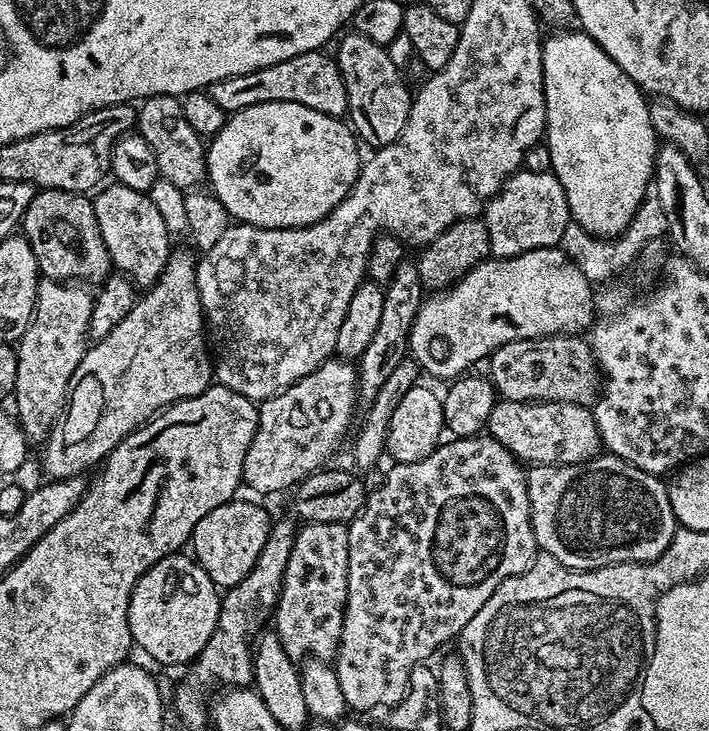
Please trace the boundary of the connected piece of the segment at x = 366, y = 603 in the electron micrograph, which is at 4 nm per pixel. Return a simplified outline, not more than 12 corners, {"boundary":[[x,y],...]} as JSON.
{"boundary":[[487,434],[392,469],[348,524],[338,683],[391,710],[538,556]]}

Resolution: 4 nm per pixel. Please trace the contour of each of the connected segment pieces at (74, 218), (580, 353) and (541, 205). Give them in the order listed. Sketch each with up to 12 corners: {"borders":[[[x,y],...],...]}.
{"borders":[[[37,191],[22,234],[41,277],[113,271],[87,195]],[[587,339],[506,342],[487,361],[503,399],[591,405]],[[556,173],[513,174],[484,205],[497,260],[557,247]]]}

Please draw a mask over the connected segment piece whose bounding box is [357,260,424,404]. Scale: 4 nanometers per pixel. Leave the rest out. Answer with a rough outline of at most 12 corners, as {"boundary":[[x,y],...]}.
{"boundary":[[415,261],[385,285],[381,321],[357,363],[366,404],[406,358],[424,301]]}

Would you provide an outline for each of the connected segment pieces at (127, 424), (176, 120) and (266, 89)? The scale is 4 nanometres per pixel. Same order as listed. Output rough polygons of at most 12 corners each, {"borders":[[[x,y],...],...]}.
{"borders":[[[195,255],[85,351],[44,468],[95,469],[213,383]],[[147,96],[138,135],[154,150],[160,179],[199,189],[205,141],[178,96]],[[320,50],[250,74],[207,94],[229,114],[262,102],[348,111],[335,59]]]}

